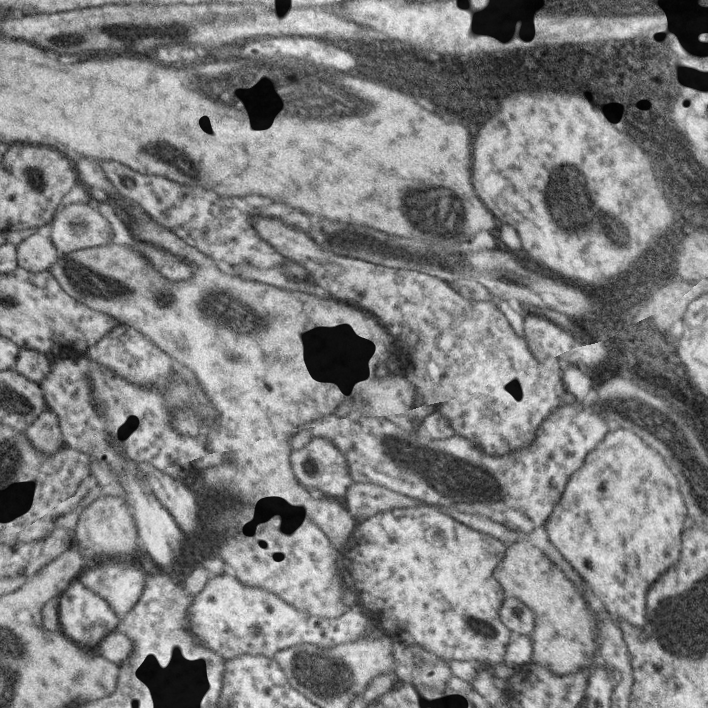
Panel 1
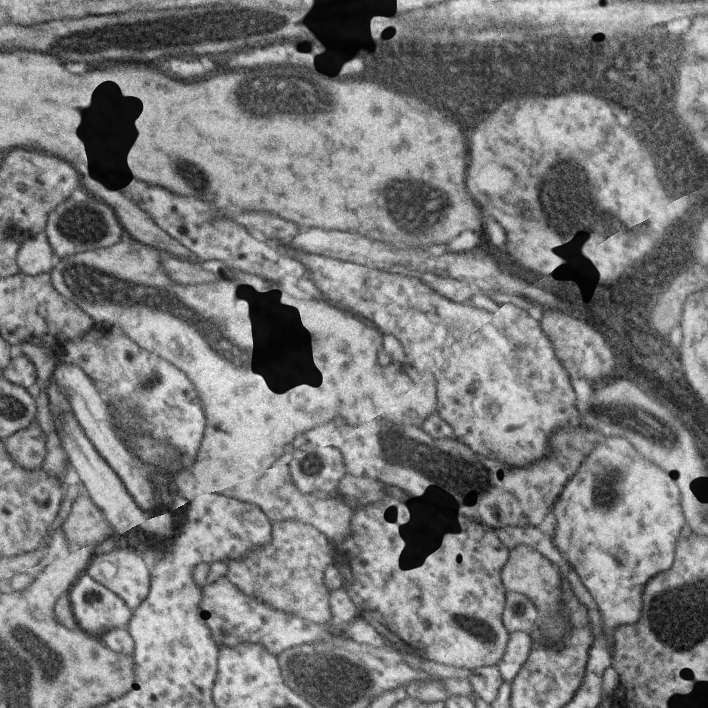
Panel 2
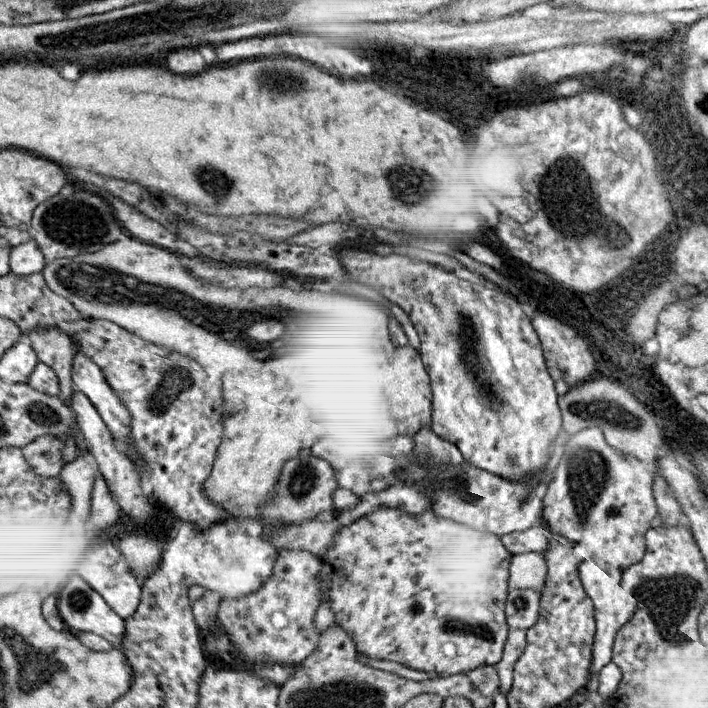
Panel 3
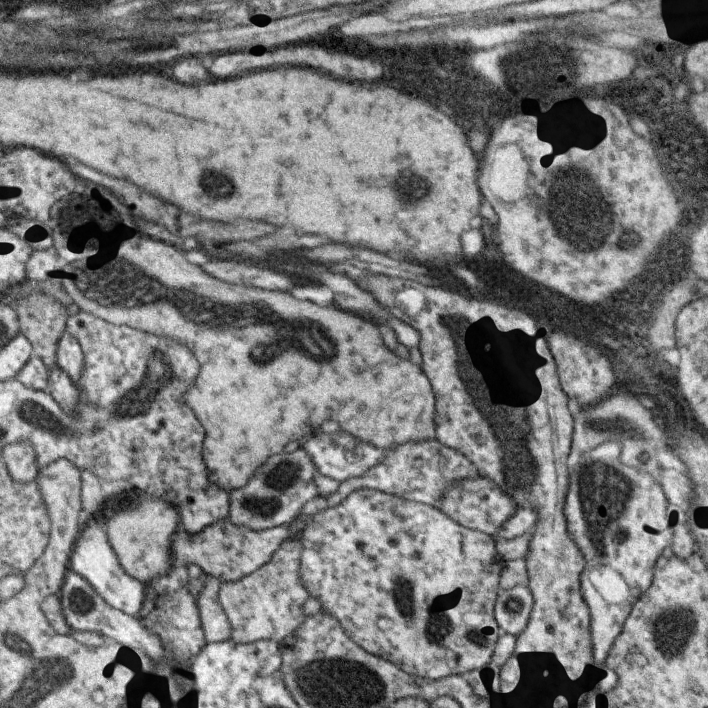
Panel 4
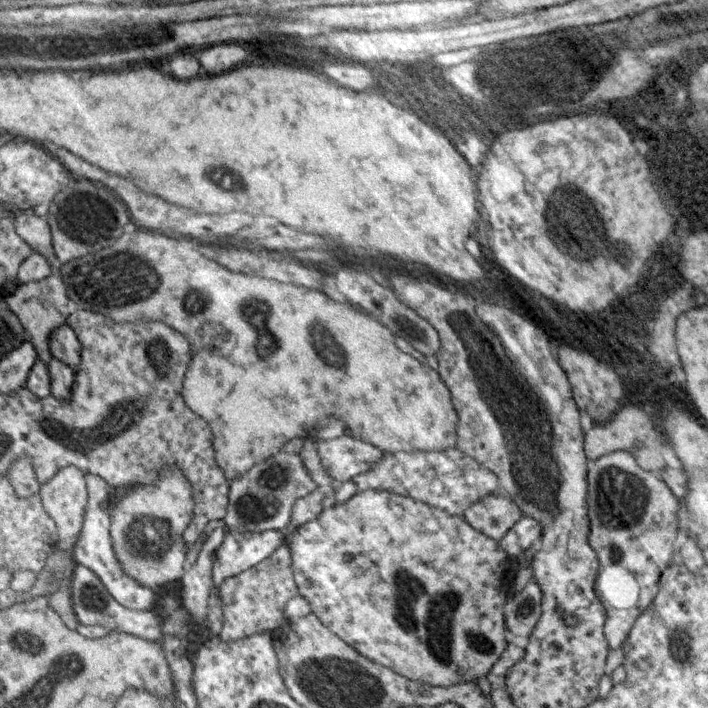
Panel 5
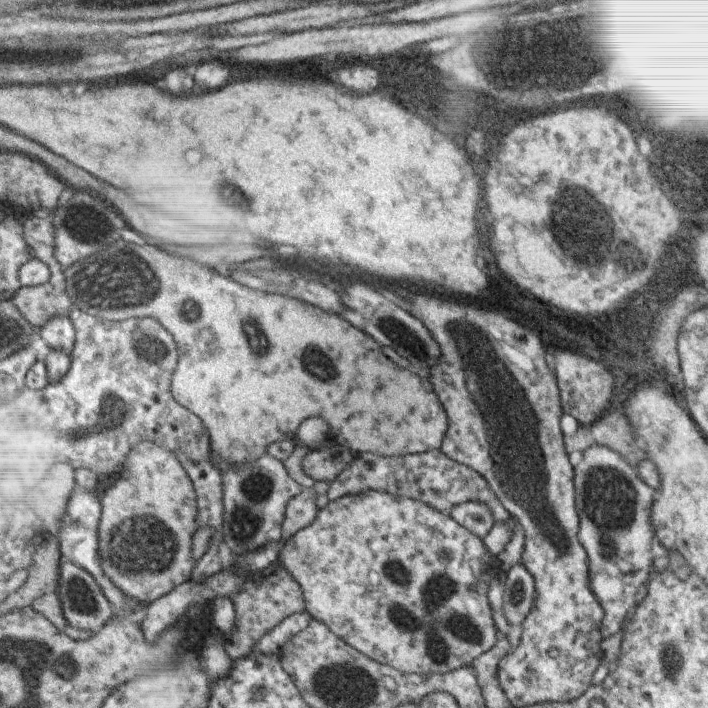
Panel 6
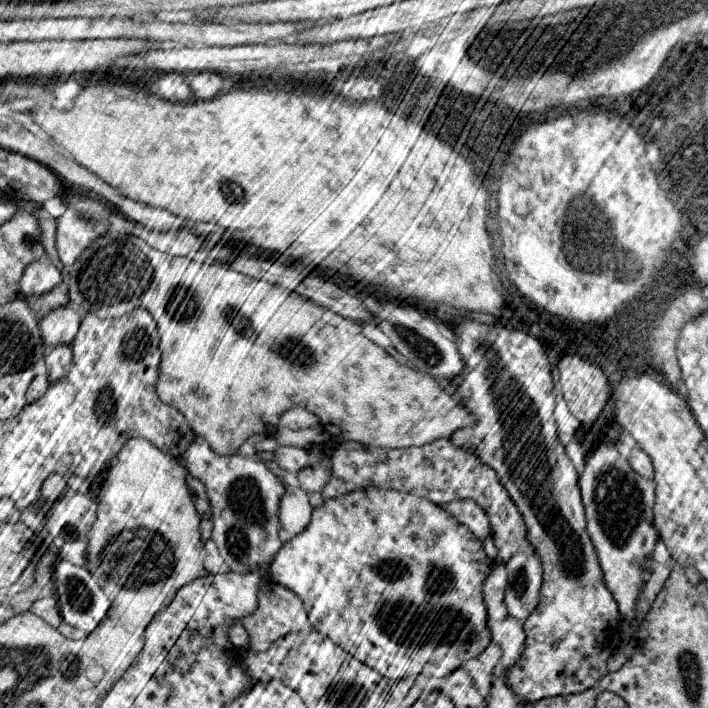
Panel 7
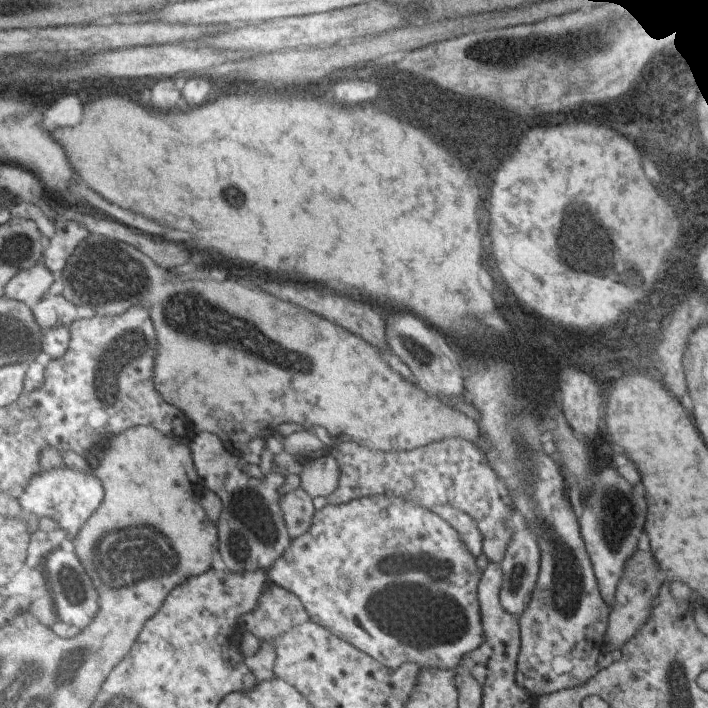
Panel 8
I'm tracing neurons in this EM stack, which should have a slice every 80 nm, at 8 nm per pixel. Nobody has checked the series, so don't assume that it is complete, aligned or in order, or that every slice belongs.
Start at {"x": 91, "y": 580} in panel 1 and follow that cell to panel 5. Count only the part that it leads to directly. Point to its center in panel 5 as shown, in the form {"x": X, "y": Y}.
{"x": 97, "y": 550}

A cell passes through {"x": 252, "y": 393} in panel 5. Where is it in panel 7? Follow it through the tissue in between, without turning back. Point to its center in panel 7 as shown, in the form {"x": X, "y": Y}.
{"x": 233, "y": 352}

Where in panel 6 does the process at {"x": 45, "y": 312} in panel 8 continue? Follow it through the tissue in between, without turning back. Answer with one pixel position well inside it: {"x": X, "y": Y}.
{"x": 60, "y": 334}

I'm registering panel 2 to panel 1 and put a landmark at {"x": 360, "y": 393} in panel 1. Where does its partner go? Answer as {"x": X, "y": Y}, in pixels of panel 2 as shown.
{"x": 359, "y": 392}

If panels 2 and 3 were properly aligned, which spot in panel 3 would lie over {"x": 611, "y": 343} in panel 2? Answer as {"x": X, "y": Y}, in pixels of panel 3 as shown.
{"x": 588, "y": 342}

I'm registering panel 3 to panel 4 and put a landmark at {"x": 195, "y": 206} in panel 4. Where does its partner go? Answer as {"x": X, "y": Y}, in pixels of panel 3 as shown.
{"x": 197, "y": 210}

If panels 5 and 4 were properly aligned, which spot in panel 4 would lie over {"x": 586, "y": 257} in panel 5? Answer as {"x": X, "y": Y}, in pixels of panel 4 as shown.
{"x": 593, "y": 253}

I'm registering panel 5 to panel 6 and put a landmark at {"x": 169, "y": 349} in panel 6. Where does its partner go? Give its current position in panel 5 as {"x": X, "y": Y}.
{"x": 172, "y": 346}

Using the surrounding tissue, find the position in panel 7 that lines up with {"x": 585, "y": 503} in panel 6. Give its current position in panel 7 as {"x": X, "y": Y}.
{"x": 590, "y": 496}

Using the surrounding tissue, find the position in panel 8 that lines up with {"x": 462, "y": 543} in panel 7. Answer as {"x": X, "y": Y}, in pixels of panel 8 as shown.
{"x": 461, "y": 546}

